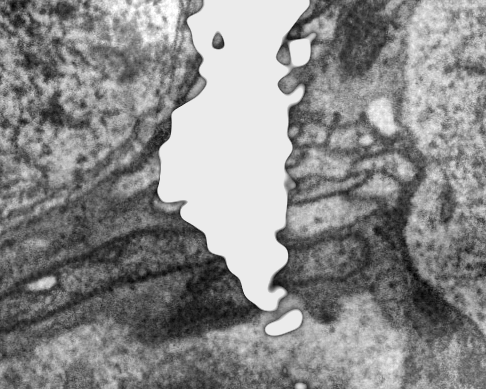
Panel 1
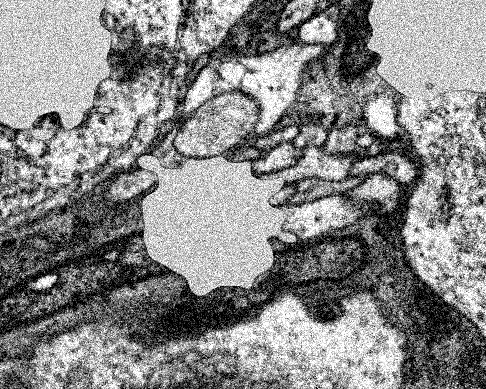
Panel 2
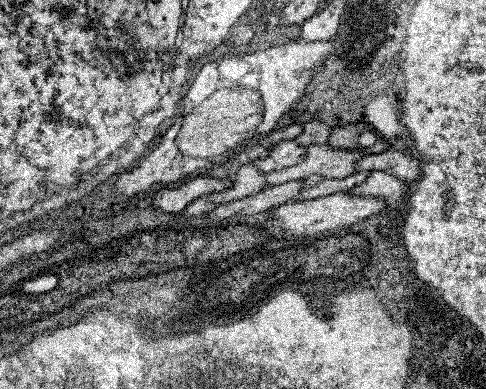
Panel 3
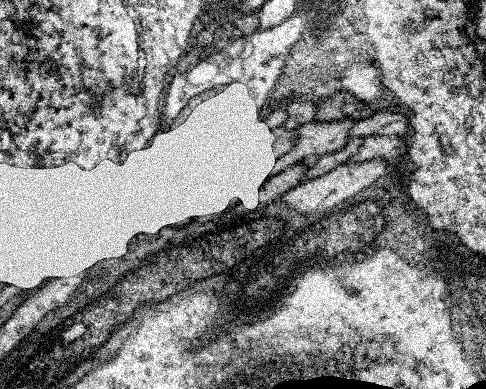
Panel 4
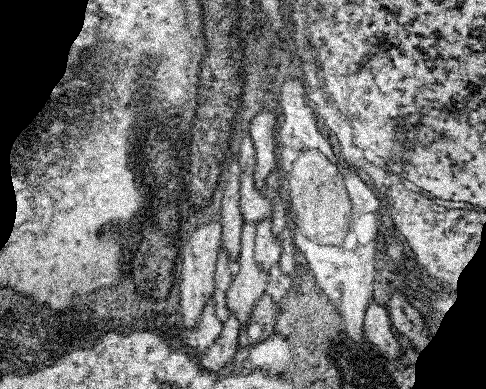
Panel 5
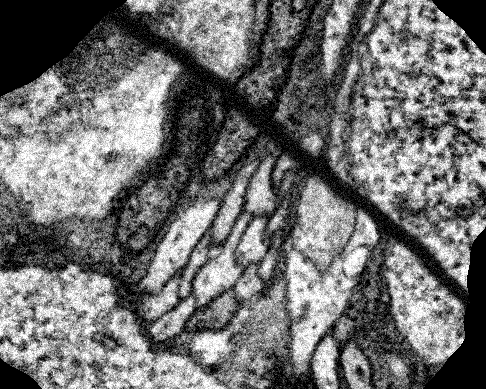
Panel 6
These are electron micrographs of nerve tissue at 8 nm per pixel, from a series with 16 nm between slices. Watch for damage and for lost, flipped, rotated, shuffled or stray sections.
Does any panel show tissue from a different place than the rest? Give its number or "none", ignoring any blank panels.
none

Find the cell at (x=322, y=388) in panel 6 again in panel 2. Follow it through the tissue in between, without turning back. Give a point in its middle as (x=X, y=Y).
(x=321, y=28)

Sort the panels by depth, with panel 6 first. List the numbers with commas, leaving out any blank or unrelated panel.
6, 4, 5, 3, 1, 2

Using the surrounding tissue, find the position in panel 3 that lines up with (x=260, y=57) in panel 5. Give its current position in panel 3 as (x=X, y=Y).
(x=108, y=224)

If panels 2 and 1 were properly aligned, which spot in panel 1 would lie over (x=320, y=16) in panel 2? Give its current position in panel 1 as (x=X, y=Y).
(x=320, y=16)

